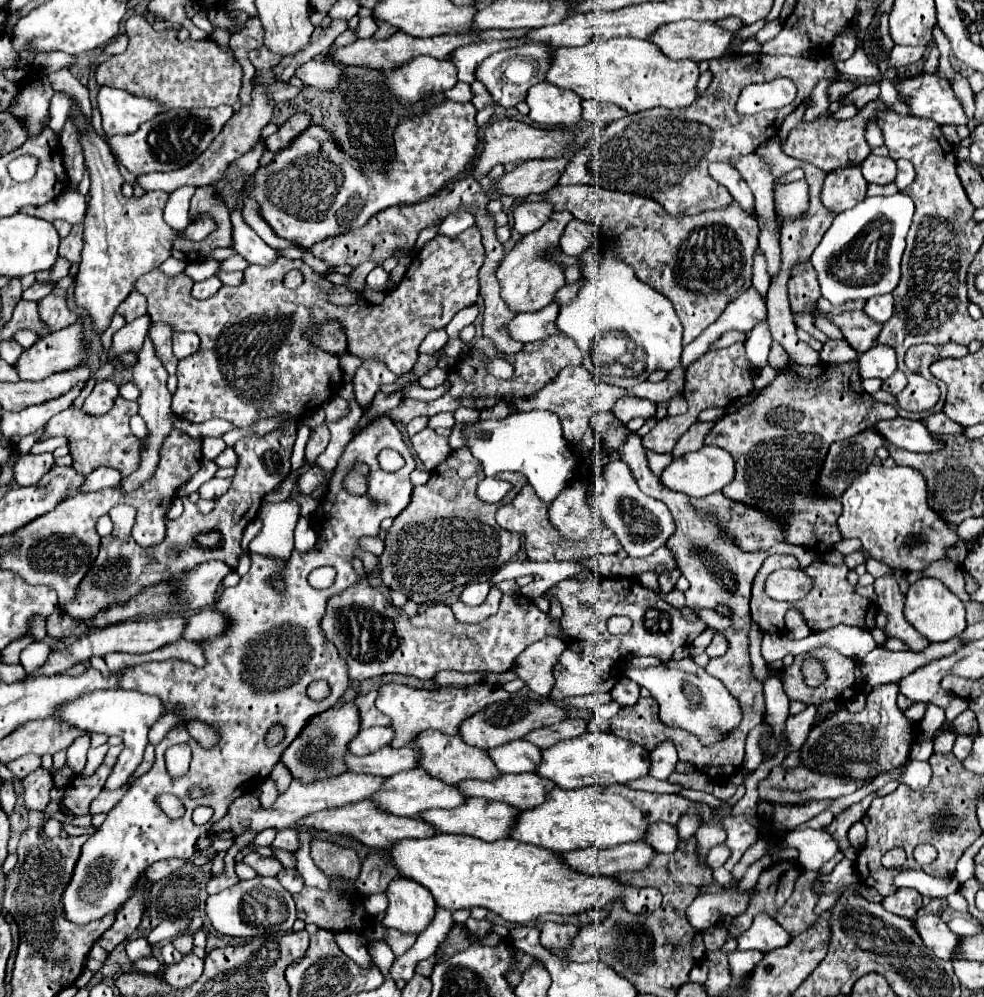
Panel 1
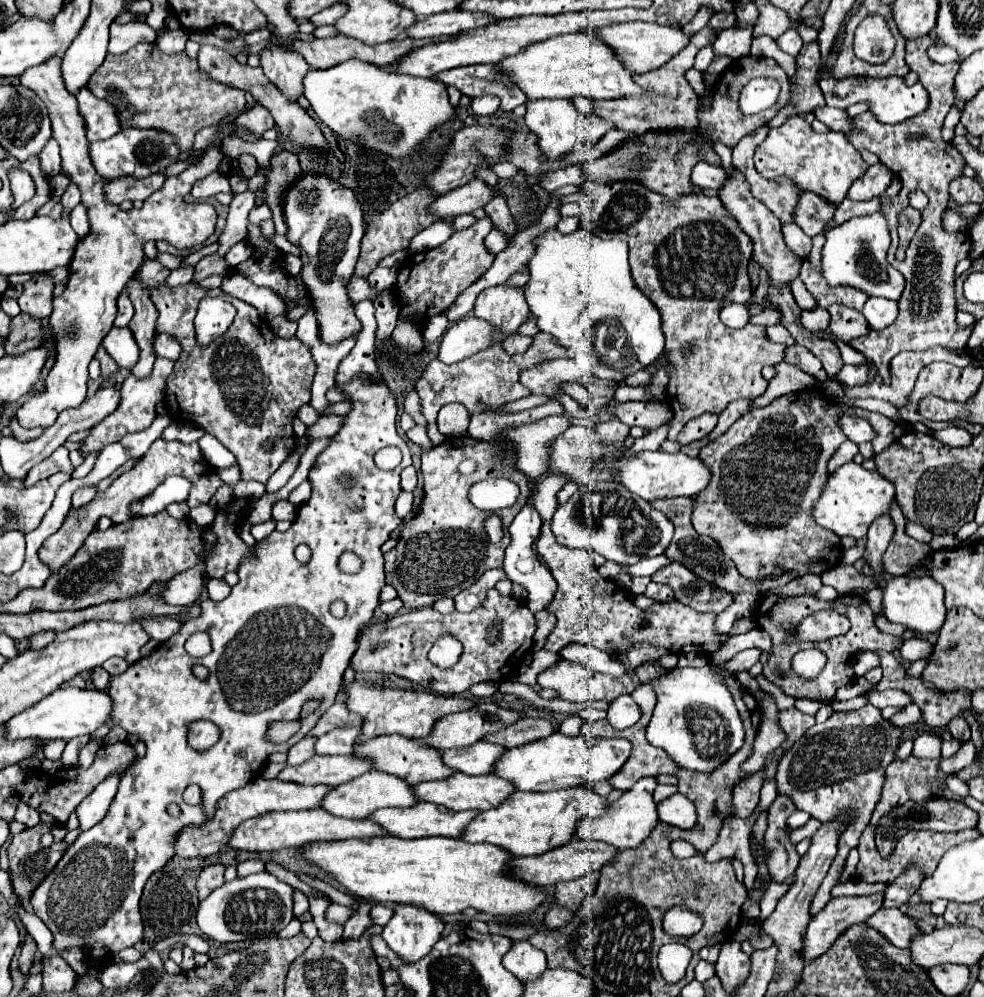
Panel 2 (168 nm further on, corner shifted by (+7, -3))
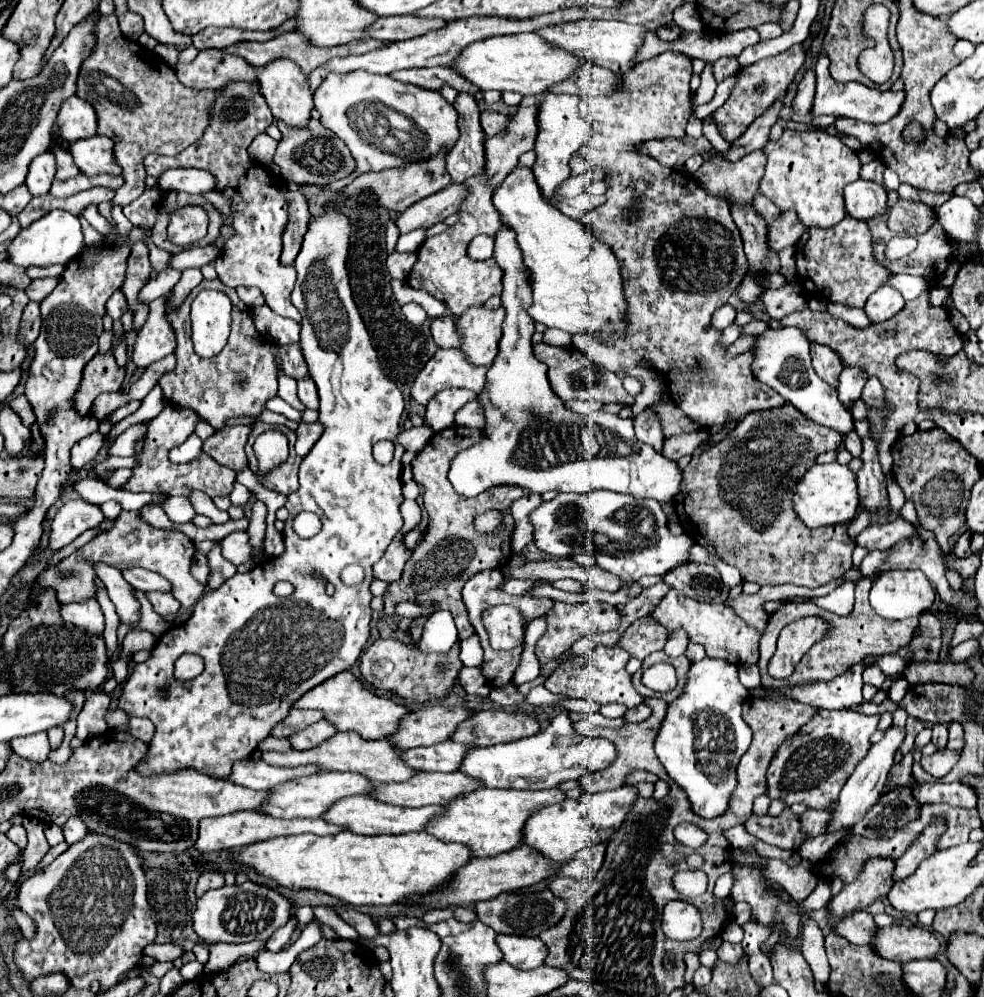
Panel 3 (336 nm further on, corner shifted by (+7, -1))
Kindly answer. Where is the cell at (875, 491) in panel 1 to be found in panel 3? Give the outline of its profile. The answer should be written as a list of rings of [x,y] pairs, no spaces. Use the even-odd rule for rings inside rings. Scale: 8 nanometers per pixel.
[[[827,463],[827,465],[813,465],[803,481],[795,485],[793,493],[795,513],[807,527],[829,527],[839,523],[849,523],[857,515],[859,495],[857,495],[857,475],[841,463]]]

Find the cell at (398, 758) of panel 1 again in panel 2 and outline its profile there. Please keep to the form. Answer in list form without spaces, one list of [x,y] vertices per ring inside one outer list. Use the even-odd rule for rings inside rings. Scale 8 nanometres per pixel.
[[[313,755],[301,765],[287,765],[277,779],[299,785],[341,785],[371,769],[371,761],[353,755],[343,757],[321,757]]]

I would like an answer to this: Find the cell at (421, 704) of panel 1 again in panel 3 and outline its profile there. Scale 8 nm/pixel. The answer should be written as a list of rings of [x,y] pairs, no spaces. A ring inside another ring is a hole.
[[[341,671],[335,677],[323,681],[321,685],[313,687],[309,693],[305,693],[299,703],[295,703],[299,709],[321,709],[325,713],[325,719],[331,721],[339,731],[355,731],[363,739],[385,739],[397,733],[401,719],[409,713],[409,709],[401,703],[395,703],[391,697],[379,697],[375,695],[361,679],[357,679],[351,671]]]

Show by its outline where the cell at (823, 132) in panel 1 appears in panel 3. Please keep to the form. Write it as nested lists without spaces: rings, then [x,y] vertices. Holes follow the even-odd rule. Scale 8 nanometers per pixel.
[[[785,129],[781,139],[767,141],[763,153],[767,155],[767,163],[761,179],[761,193],[781,211],[795,209],[799,221],[807,227],[831,227],[845,217],[843,189],[859,179],[861,161],[839,137]]]

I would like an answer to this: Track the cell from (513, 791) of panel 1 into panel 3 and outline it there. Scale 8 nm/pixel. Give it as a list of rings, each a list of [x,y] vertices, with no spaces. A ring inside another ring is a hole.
[[[461,771],[453,773],[417,773],[403,783],[379,785],[375,799],[393,799],[393,805],[425,807],[425,805],[449,805],[459,795],[473,793],[481,789],[481,781],[469,777]],[[409,799],[409,801],[405,801]]]

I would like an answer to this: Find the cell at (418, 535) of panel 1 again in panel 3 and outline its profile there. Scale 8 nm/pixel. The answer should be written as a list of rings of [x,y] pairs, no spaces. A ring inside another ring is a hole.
[[[449,427],[439,433],[435,433],[427,447],[417,453],[413,459],[413,479],[423,485],[423,503],[429,515],[429,523],[423,531],[423,537],[419,545],[411,551],[411,557],[405,563],[403,575],[399,581],[391,583],[387,593],[385,593],[385,613],[393,615],[397,605],[403,601],[427,601],[433,599],[439,603],[439,609],[449,609],[453,613],[455,625],[459,638],[468,638],[474,633],[474,628],[469,622],[467,609],[463,609],[461,601],[461,589],[463,585],[479,571],[483,569],[499,569],[505,567],[505,563],[513,557],[511,549],[511,537],[515,531],[515,521],[509,513],[509,505],[525,495],[523,487],[517,485],[501,485],[501,487],[491,487],[483,491],[477,497],[461,497],[455,493],[453,485],[447,479],[447,471],[451,467],[451,461],[455,453],[465,451],[471,443],[479,441],[483,437],[481,429],[469,429],[469,427]],[[489,509],[501,509],[505,511],[505,521],[499,527],[499,531],[491,535],[481,535],[473,527],[473,517],[479,513],[485,513]],[[431,579],[453,579],[447,583],[439,583],[429,587]]]

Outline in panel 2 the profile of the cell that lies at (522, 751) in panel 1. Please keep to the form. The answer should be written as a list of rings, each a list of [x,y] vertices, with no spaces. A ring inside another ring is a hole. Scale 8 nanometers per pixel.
[[[479,741],[471,747],[441,751],[441,759],[453,771],[461,771],[465,775],[485,775],[493,771],[493,765],[503,755],[503,751],[505,747],[501,745]]]

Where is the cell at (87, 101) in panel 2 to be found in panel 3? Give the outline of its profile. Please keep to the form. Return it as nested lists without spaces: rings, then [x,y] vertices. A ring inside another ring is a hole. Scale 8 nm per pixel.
[[[73,95],[61,105],[53,131],[67,143],[93,137],[97,135],[97,113],[85,99]]]

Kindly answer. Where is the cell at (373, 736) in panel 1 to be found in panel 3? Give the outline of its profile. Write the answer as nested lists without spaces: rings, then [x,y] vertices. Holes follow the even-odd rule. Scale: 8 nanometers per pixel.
[[[319,721],[303,731],[299,731],[295,737],[291,737],[291,745],[295,745],[297,751],[307,751],[307,749],[315,749],[321,743],[325,743],[327,739],[331,739],[337,733],[337,727],[331,725],[329,721]]]

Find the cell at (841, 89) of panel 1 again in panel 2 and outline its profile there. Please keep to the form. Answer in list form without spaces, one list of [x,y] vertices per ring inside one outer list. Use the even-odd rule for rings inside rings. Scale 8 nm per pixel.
[[[821,77],[819,87],[823,91],[825,103],[837,109],[847,109],[849,105],[865,101],[869,105],[869,111],[875,115],[879,123],[891,125],[891,123],[901,123],[909,117],[915,117],[923,113],[929,105],[927,91],[923,89],[921,83],[915,83],[913,87],[907,87],[903,79],[871,79],[871,77],[847,77],[847,79],[835,79],[835,77]]]

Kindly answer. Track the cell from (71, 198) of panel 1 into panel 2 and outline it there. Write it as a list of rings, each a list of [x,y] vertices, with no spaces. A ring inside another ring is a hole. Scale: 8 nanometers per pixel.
[[[81,203],[71,211],[71,227],[79,237],[87,235],[87,209]]]

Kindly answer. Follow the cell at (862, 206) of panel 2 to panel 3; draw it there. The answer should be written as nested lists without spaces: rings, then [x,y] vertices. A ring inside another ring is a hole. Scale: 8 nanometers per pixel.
[[[845,217],[833,227],[811,229],[805,249],[797,251],[797,275],[809,295],[821,295],[833,303],[843,303],[849,307],[863,307],[867,297],[877,291],[889,277],[873,255],[871,231],[861,219]]]

